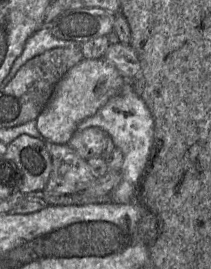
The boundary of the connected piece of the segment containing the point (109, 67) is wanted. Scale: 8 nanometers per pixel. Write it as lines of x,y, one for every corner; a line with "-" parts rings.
83,58
63,75
36,118
36,127
42,139
55,144
67,144
79,123
94,115
110,98
117,95
126,81
114,65
105,59

